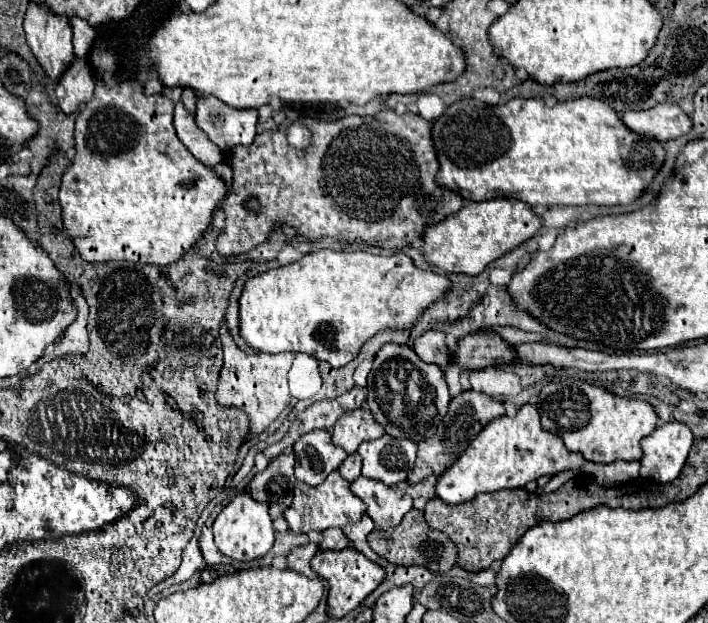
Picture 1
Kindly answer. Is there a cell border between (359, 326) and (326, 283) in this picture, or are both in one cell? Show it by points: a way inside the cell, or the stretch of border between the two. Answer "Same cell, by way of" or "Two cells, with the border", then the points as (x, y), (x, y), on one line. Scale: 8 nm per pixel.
Same cell, by way of (337, 309)

